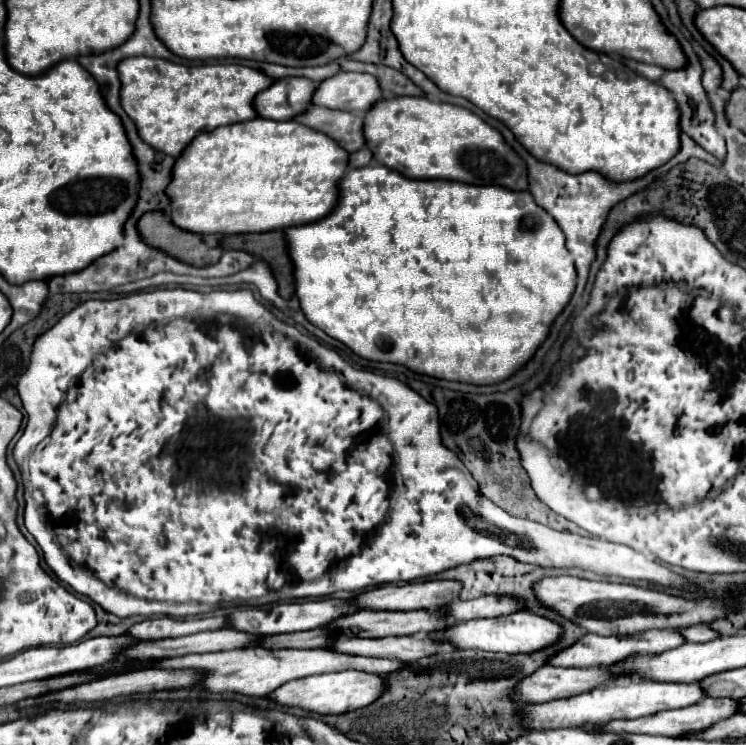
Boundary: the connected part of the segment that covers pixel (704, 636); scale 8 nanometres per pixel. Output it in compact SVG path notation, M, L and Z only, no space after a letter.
M702 625L688 627L688 629L678 629L678 633L682 633L688 643L708 643L708 641L720 637L718 631L714 631L710 627L702 627Z

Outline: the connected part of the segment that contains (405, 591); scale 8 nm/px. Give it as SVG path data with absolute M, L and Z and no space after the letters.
M432 579L408 585L388 585L356 597L360 607L386 609L386 611L414 611L438 609L458 601L462 583L454 579Z

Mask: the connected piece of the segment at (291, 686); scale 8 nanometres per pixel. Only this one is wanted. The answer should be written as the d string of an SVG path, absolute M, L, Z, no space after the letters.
M342 671L342 673L324 673L324 675L296 679L272 691L270 697L282 705L302 707L318 715L334 715L334 713L346 713L350 709L360 709L374 703L376 699L380 699L380 691L384 691L384 687L386 683L382 675L362 673L362 671Z

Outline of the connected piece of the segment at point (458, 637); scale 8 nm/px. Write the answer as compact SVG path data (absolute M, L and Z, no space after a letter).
M520 611L516 615L504 615L504 617L494 617L494 619L476 619L476 621L464 621L448 627L444 633L444 639L458 649L482 649L482 651L494 651L494 653L534 653L544 647L550 647L558 643L564 635L562 625L556 621L536 615L532 611Z

